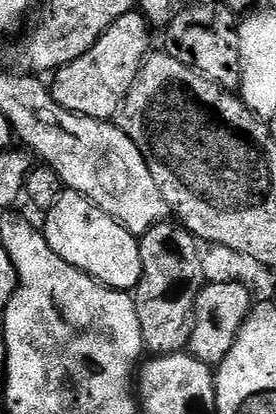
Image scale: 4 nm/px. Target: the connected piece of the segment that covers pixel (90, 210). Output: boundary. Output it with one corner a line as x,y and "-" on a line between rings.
67,190
53,207
46,209
45,216
47,221
41,224
43,237
58,256
69,262
69,266
81,270
86,276
92,276
107,288
118,288
121,292
131,292
139,285
139,240
96,204
81,194

